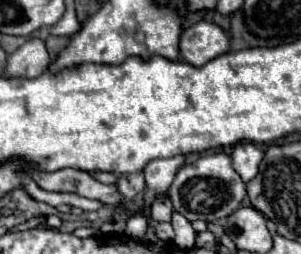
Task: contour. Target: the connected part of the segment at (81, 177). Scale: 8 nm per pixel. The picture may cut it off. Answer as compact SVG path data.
M35 169L33 181L45 191L71 191L87 199L99 199L103 203L117 203L121 199L115 185L103 185L95 181L87 171L79 169L59 169L53 173Z

